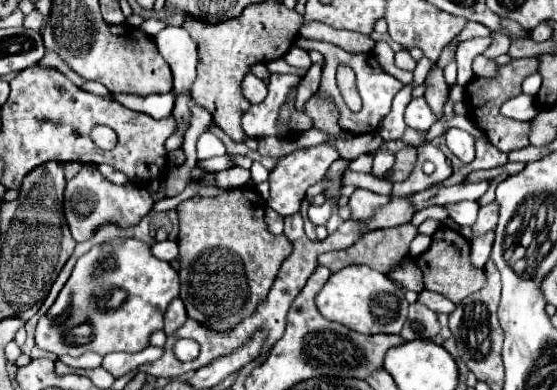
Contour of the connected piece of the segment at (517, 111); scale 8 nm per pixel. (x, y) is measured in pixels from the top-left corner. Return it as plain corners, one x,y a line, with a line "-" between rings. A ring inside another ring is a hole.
520,93
514,99
508,99
500,107
500,113
504,117
516,119
516,121
530,121
530,119
534,119
538,115
538,105
536,105
536,101
534,101
532,95

